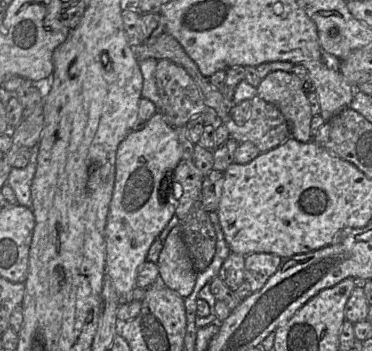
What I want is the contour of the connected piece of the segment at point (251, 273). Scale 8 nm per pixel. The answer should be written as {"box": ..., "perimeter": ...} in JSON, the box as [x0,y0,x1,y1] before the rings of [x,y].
{"box":[244,253,282,292],"perimeter":[[[253,253],[245,256],[244,278],[251,292],[260,290],[269,277],[279,268],[282,258],[269,253]]]}

